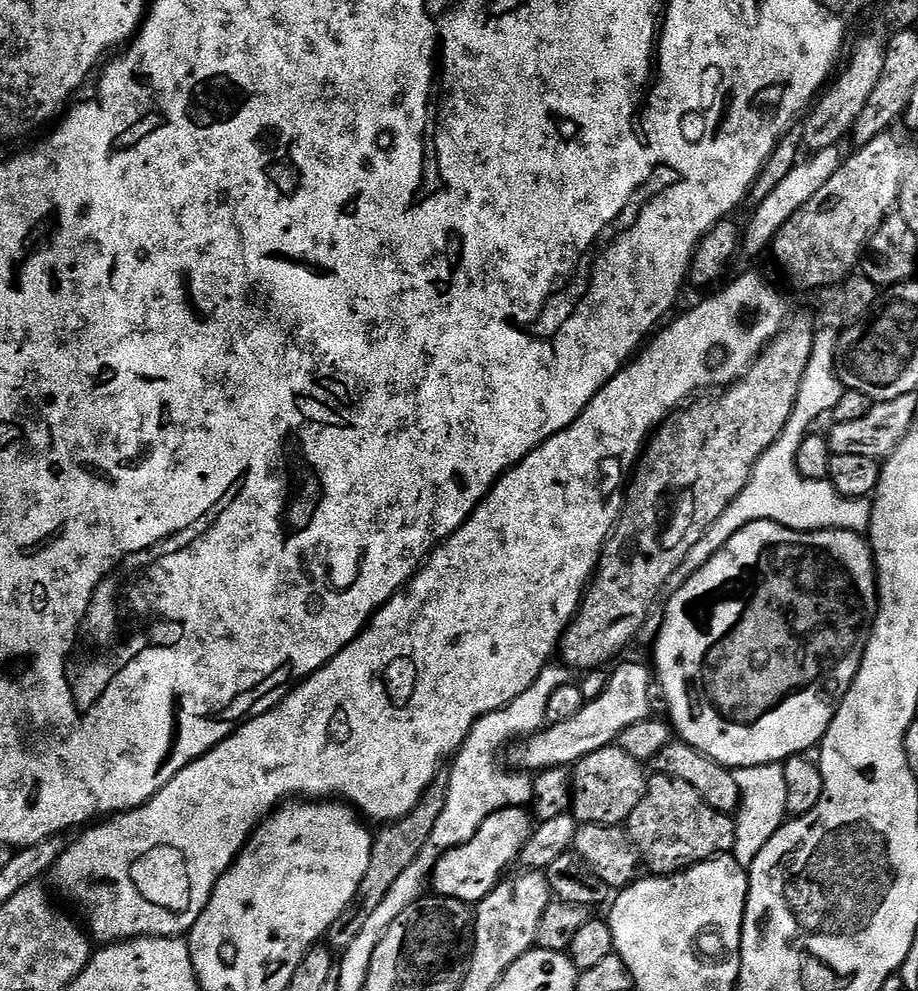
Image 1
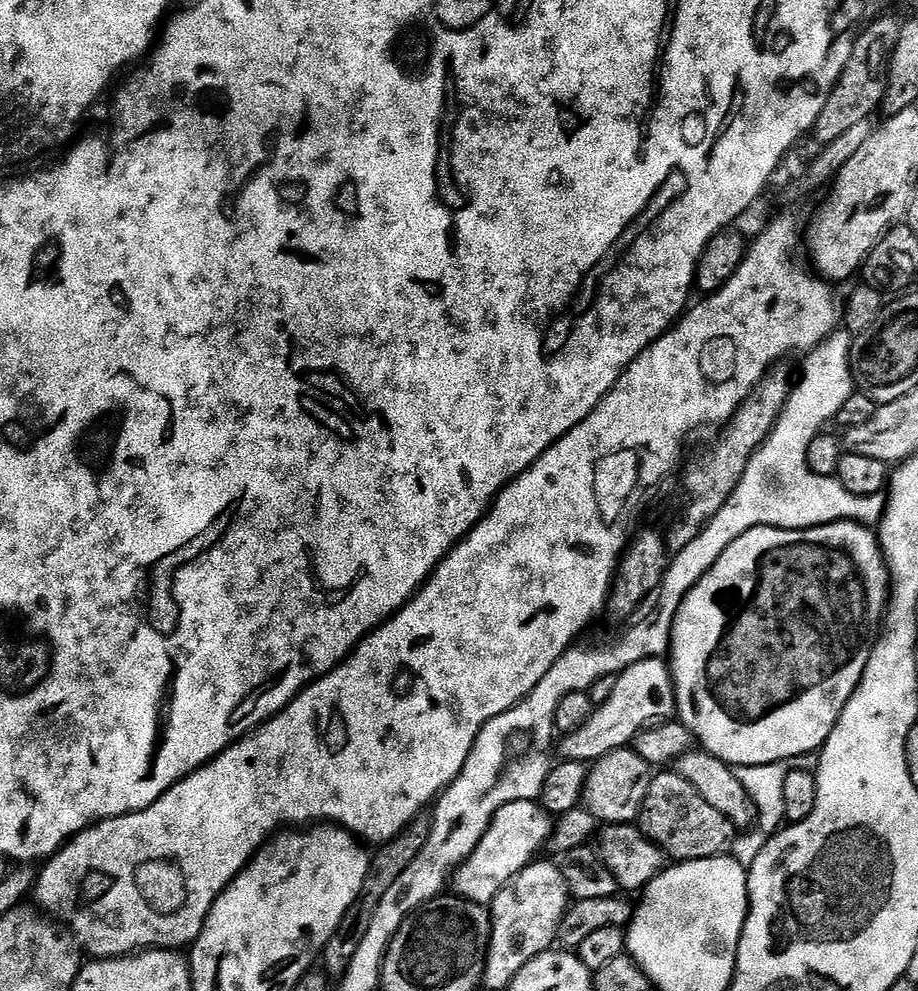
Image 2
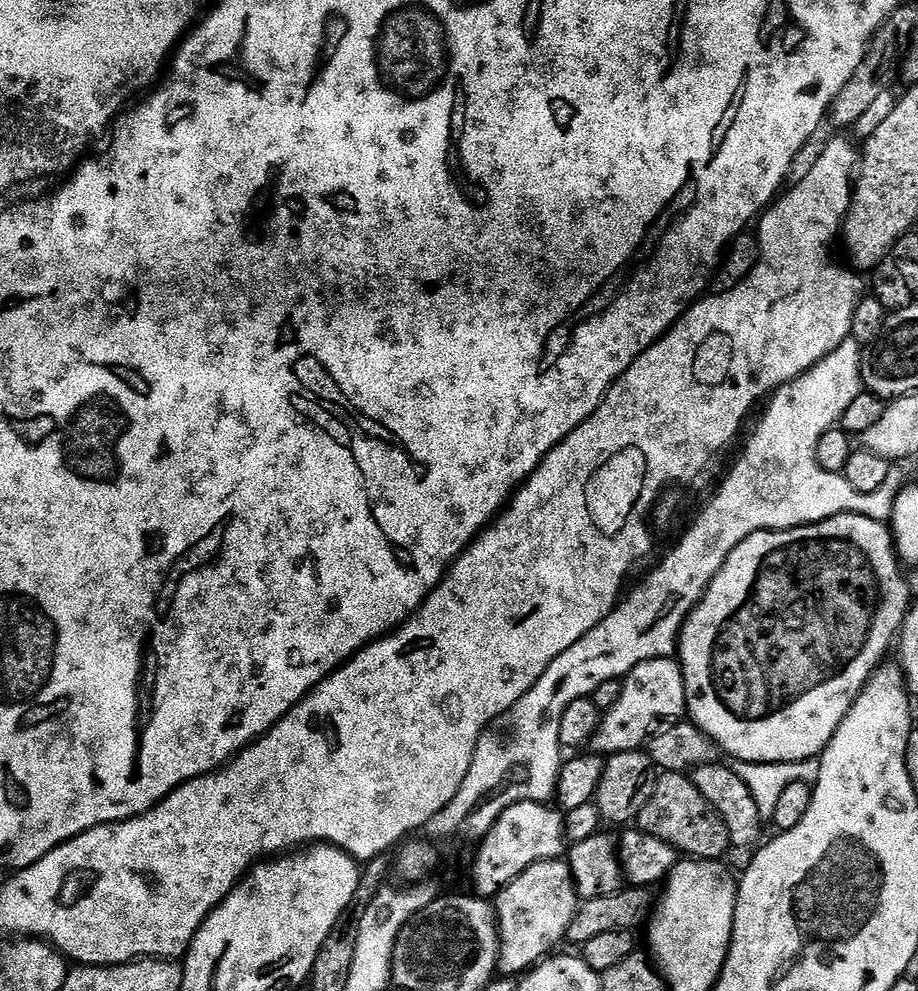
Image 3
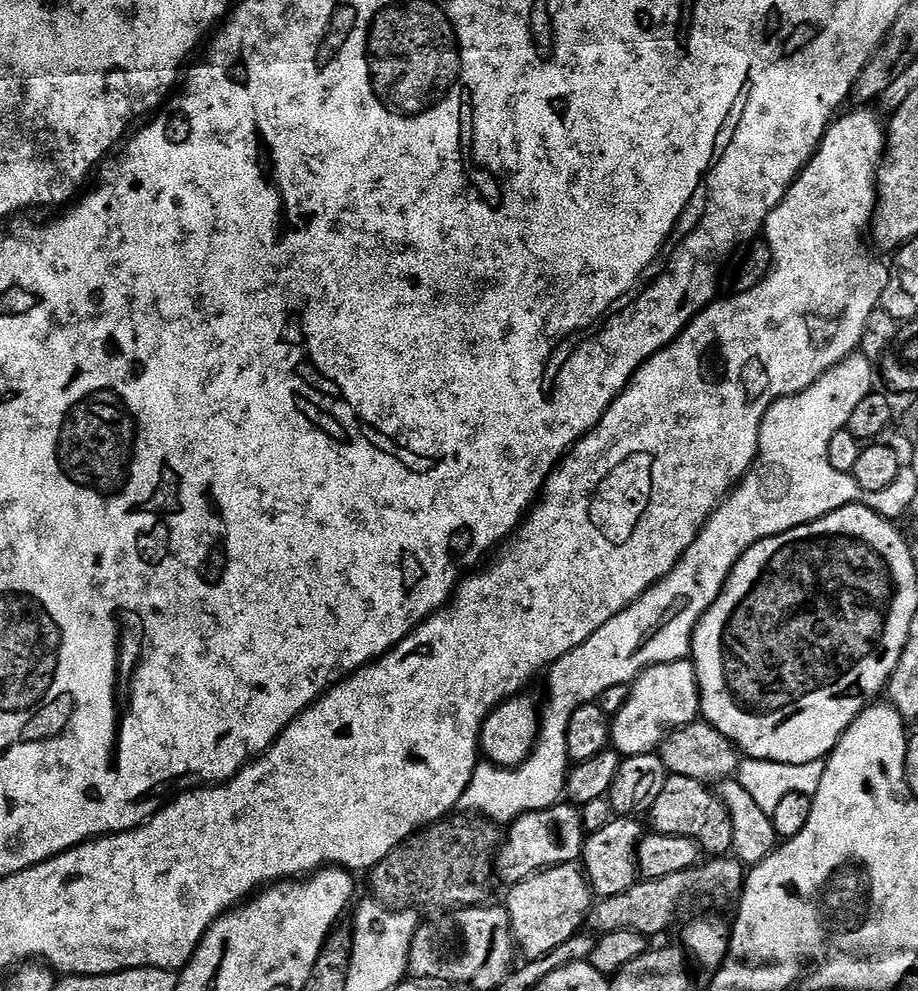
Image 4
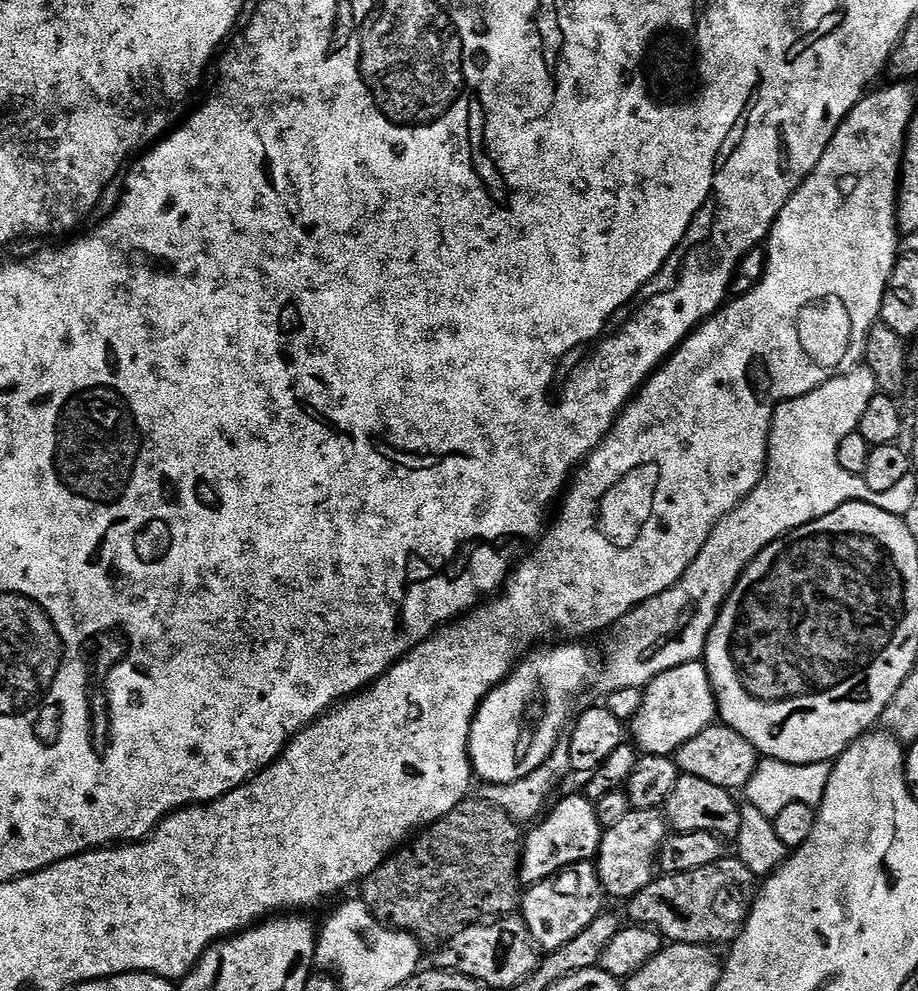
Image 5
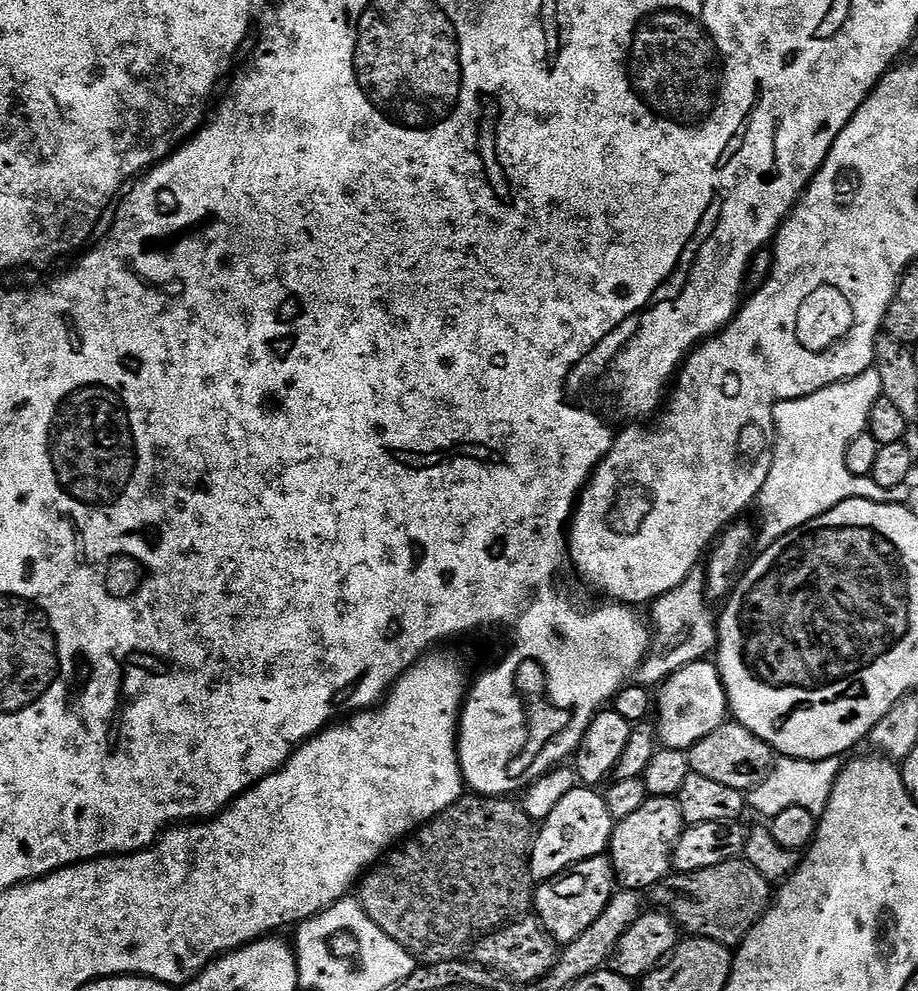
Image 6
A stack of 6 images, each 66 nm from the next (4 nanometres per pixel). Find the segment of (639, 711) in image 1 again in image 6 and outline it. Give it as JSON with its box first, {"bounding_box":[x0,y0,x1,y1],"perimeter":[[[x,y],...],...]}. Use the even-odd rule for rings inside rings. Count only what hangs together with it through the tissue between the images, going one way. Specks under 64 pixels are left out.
{"bounding_box":[654,659,728,748],"perimeter":[[[707,659],[682,666],[659,685],[654,700],[654,723],[659,743],[665,748],[693,748],[706,734],[714,734],[728,719],[728,699],[720,671]],[[660,692],[660,696],[659,696]],[[656,716],[656,717],[655,717]]]}

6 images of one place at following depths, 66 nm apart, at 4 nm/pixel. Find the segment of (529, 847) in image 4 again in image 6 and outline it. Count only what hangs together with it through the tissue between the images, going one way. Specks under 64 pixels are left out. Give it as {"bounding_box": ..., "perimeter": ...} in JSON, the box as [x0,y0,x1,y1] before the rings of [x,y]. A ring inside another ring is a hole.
{"bounding_box":[532,786,614,882],"perimeter":[[[575,786],[552,809],[544,820],[544,825],[539,825],[532,845],[532,879],[536,882],[553,880],[560,873],[568,871],[573,864],[589,860],[595,856],[605,855],[608,851],[608,843],[612,840],[614,821],[610,810],[606,806],[603,795],[592,786]]]}

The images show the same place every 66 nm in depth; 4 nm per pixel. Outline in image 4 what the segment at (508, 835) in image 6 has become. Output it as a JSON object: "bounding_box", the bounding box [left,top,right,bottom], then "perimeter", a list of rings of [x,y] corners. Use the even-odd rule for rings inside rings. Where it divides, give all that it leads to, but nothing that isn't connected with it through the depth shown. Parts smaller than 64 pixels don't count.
{"bounding_box":[371,814,502,910],"perimeter":[[[449,814],[442,820],[429,824],[427,828],[421,828],[419,832],[414,833],[410,838],[406,838],[400,845],[396,847],[390,854],[386,854],[386,858],[382,858],[382,862],[378,862],[376,867],[371,869],[372,876],[372,892],[371,895],[379,900],[386,908],[393,910],[410,908],[424,910],[424,908],[440,908],[436,910],[455,910],[457,908],[479,908],[489,903],[488,895],[492,892],[492,880],[494,881],[494,865],[496,863],[496,853],[500,851],[502,843],[502,832],[493,821],[475,814]]]}

